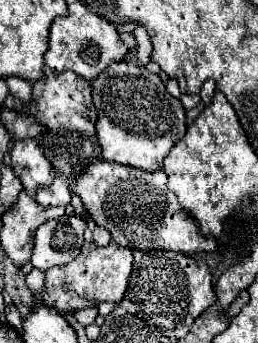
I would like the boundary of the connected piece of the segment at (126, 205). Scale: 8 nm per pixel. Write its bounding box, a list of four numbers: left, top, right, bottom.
[74,160,216,254]

